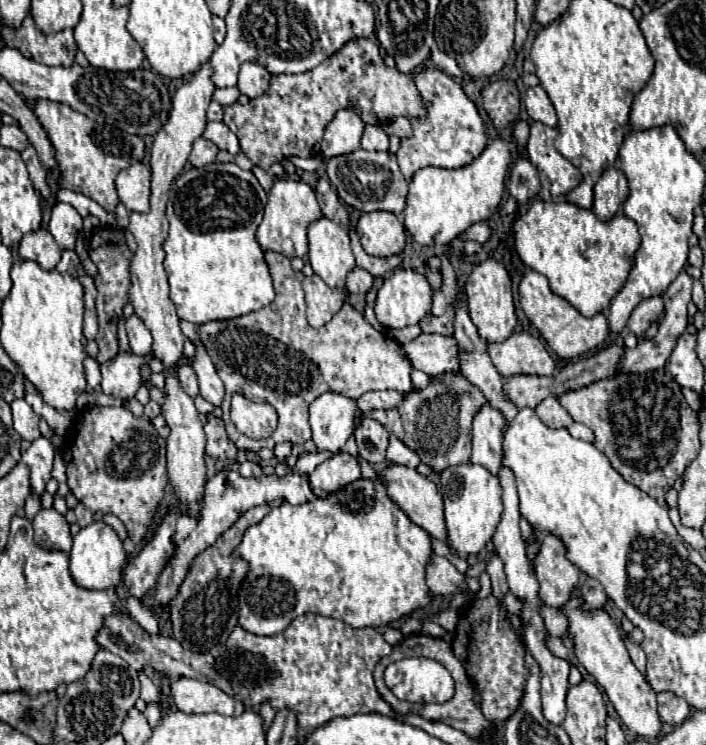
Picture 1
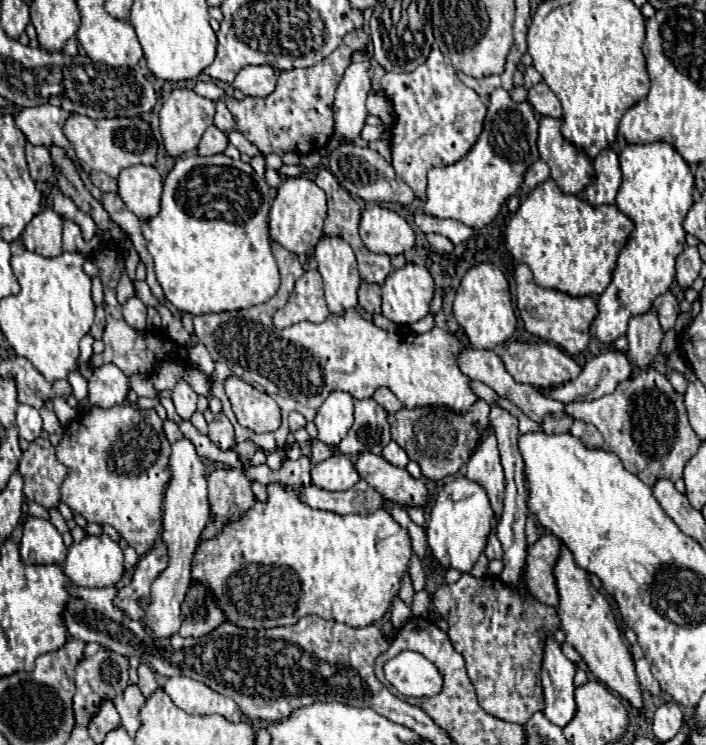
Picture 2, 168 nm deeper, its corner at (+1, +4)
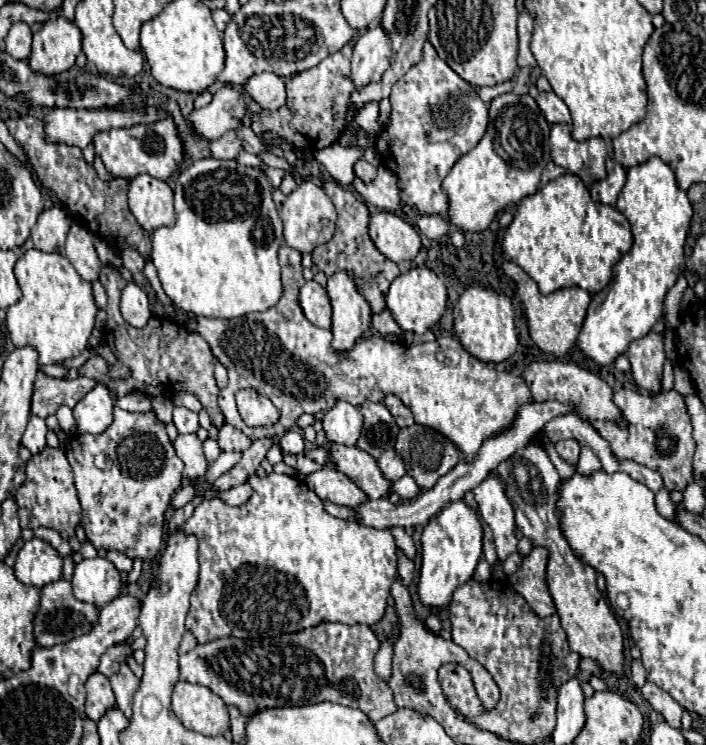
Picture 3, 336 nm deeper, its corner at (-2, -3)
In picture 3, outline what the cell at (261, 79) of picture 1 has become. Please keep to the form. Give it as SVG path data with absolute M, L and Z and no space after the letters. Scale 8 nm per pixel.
M258 73L246 81L244 91L262 107L262 109L278 109L286 101L284 81L272 73Z

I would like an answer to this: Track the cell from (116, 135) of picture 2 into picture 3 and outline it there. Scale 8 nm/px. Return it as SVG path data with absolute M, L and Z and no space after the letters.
M162 119L156 123L136 123L136 127L122 127L112 131L100 131L92 137L92 145L98 157L102 157L104 167L112 177L132 179L140 173L148 173L156 179L168 179L182 161L182 143L176 135L172 119Z

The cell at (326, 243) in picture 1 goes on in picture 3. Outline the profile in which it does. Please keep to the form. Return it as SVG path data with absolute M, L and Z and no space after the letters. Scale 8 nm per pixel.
M336 271L328 277L326 285L328 297L332 301L332 347L336 351L348 351L356 339L360 339L370 329L372 311L360 289L356 287L356 279L348 271Z

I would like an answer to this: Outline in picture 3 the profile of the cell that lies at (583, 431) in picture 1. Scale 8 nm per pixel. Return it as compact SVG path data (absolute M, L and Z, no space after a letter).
M582 447L580 449L580 459L578 459L576 469L580 473L586 473L586 475L600 469L600 459L596 459L596 453L590 447Z

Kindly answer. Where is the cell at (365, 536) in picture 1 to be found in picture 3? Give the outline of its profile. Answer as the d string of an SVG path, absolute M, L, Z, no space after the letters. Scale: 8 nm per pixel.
M270 473L268 477L260 479L258 475L250 477L248 483L252 485L252 497L240 505L240 507L230 507L220 499L208 499L202 501L196 509L194 515L184 523L186 533L196 533L200 537L200 579L196 589L192 591L190 597L190 611L186 617L186 629L192 631L192 635L196 637L198 643L206 643L218 637L242 637L242 639L252 639L252 637L262 637L264 633L268 637L276 637L282 633L296 633L300 629L306 627L314 627L318 623L326 623L326 621L338 621L344 625L368 625L372 627L374 623L378 623L384 617L386 611L386 599L390 597L390 587L394 583L394 579L398 577L398 545L396 539L392 535L390 529L370 529L364 527L356 521L346 521L346 519L338 519L332 517L324 511L318 495L308 489L308 485L296 477L290 475L278 475L278 473Z

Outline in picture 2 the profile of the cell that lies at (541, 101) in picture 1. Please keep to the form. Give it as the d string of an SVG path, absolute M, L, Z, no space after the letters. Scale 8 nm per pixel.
M539 82L539 84L531 86L527 100L533 104L535 112L539 112L541 116L551 116L551 118L561 118L563 116L559 98L551 92L551 88L545 82Z

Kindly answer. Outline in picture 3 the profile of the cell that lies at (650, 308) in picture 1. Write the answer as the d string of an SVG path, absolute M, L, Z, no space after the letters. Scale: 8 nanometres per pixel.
M650 331L648 335L632 341L626 355L630 359L636 385L646 391L652 391L652 393L660 391L662 365L666 359L662 333Z

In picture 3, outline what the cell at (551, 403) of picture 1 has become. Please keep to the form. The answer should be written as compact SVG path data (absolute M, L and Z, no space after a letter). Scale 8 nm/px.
M564 439L560 443L556 443L556 451L558 455L568 461L570 465L578 463L578 453L580 453L580 445L576 443L576 439Z

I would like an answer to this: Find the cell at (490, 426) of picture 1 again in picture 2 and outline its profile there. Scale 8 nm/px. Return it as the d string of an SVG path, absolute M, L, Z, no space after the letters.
M487 436L483 444L477 448L477 452L469 458L465 466L465 476L471 482L481 484L481 488L487 492L491 500L491 508L495 512L495 518L501 518L501 500L505 496L505 476L501 472L501 460L497 450L495 436Z

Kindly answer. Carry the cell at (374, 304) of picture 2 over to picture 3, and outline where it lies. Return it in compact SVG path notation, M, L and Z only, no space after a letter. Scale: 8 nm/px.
M388 309L372 315L372 327L374 327L378 333L382 333L382 335L386 335L386 333L396 333L396 335L400 335L400 333L402 333L402 329L396 325L396 321L392 319L392 315L390 315Z

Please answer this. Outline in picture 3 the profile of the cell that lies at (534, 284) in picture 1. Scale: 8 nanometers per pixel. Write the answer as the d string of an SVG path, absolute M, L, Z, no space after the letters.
M504 261L502 269L504 269L504 273L508 273L514 279L514 283L518 287L518 295L524 303L524 313L528 319L530 337L538 345L538 349L544 353L558 355L558 357L570 353L578 343L578 335L582 331L582 323L584 323L586 309L590 303L590 293L580 287L570 287L570 289L558 289L550 295L542 295L538 291L538 285L516 263Z

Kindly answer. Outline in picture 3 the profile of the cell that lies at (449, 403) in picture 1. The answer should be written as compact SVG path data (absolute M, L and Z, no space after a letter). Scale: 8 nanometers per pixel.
M418 423L412 427L400 429L398 439L396 439L396 453L404 459L408 473L416 479L416 483L422 489L434 487L442 475L446 475L450 469L454 469L454 465L460 461L460 455L462 455L460 449L456 445L452 445L452 441L448 441L440 431L418 425Z

